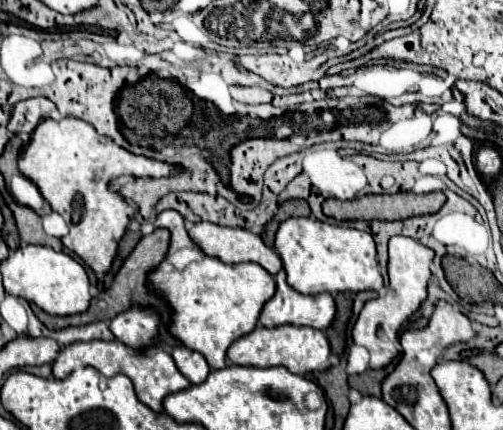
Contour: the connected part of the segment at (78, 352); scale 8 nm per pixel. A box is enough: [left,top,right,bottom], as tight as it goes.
[52,340,192,412]

